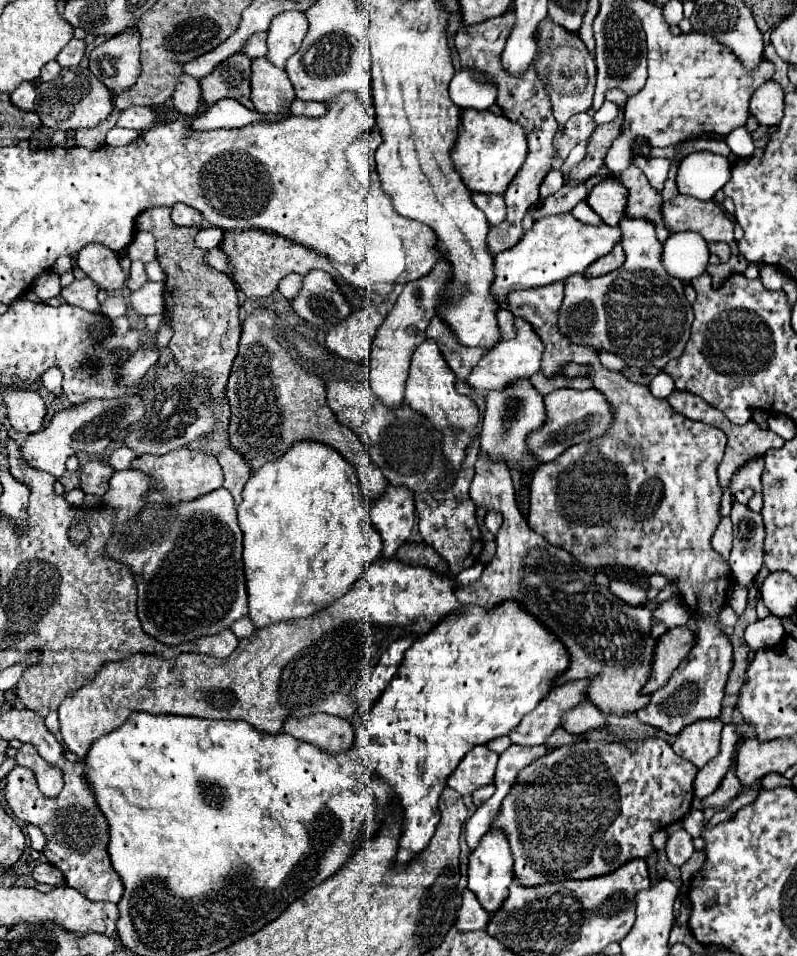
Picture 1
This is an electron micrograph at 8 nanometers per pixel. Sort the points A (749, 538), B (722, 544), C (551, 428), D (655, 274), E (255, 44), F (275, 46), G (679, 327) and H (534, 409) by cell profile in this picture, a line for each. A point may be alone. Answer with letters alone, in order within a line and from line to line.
A
B
C
D G
E
F
H

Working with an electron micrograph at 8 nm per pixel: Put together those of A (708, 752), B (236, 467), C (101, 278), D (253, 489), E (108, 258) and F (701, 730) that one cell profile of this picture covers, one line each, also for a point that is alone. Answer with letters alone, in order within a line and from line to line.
A F
B
C E
D

